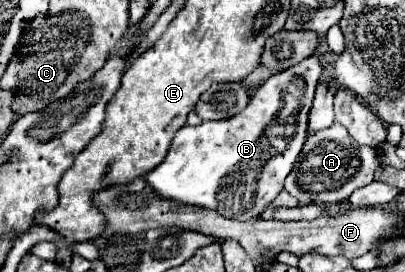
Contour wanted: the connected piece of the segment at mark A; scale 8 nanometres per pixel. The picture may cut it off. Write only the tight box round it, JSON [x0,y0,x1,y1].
[285,122,379,204]

